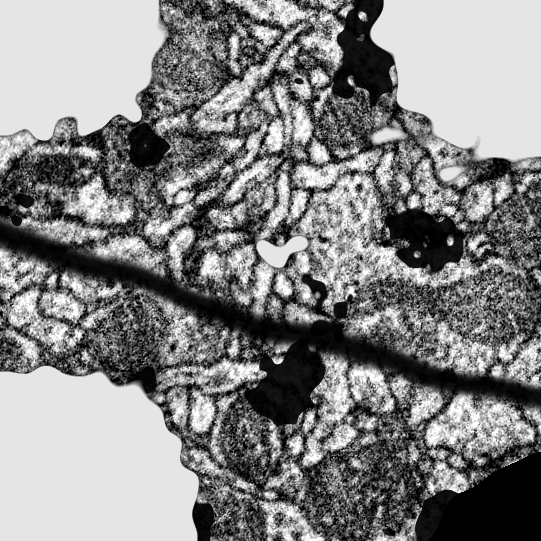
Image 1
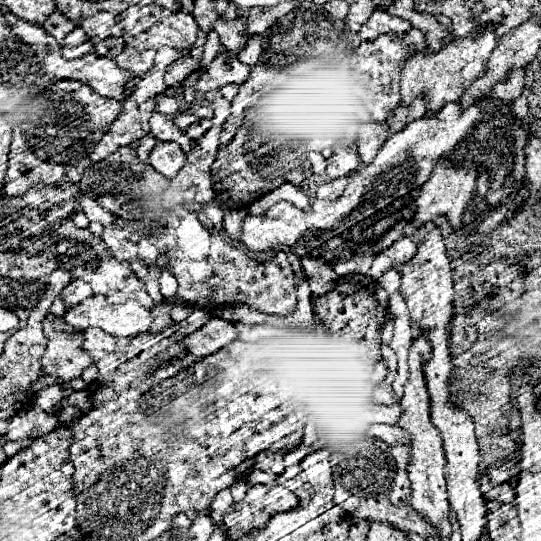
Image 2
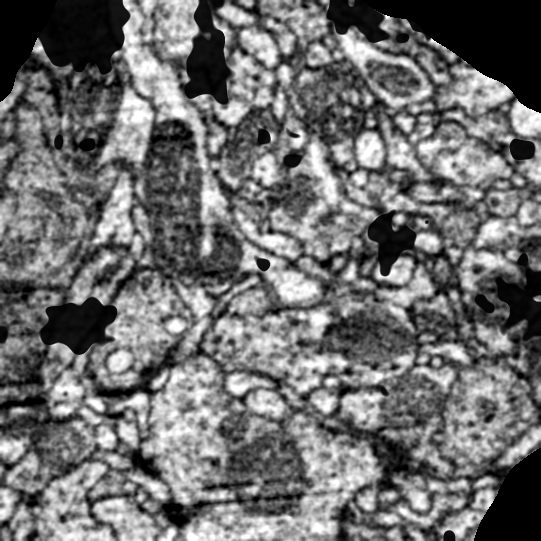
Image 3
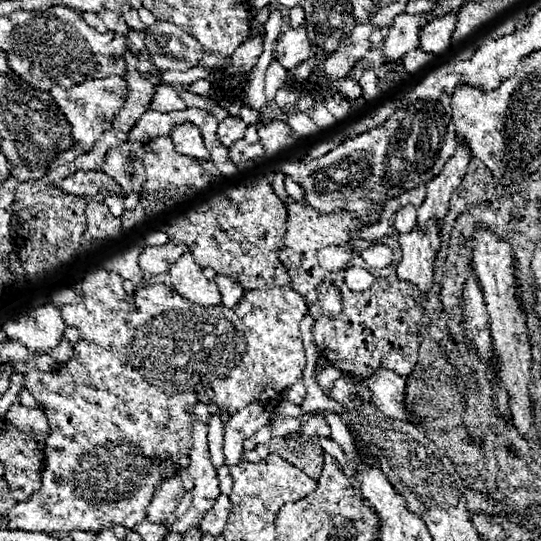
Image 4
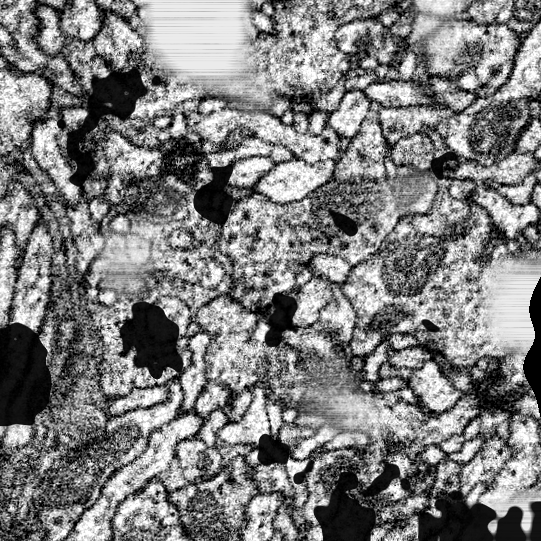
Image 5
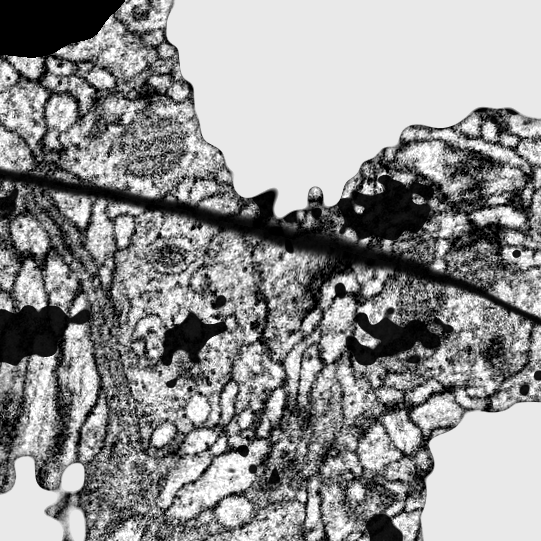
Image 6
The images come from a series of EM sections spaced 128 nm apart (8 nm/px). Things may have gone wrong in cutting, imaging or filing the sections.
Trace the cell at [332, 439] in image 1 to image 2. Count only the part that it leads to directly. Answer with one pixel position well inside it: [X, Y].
[1, 382]

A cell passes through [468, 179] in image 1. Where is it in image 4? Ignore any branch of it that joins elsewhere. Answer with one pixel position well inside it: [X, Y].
[316, 536]

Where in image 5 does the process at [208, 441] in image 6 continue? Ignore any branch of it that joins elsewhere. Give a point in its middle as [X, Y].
[147, 397]

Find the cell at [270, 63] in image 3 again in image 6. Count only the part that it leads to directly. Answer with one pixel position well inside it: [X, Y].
[61, 110]

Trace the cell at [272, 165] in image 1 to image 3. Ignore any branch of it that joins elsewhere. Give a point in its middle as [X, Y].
[106, 439]

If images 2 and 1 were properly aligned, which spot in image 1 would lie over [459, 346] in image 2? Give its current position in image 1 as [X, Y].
[189, 106]

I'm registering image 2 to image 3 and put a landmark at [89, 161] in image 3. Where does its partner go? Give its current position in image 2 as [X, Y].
[481, 208]

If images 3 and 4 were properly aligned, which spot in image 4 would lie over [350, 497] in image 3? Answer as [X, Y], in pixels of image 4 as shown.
[79, 318]

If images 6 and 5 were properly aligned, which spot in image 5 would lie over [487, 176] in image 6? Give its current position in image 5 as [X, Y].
[491, 122]

